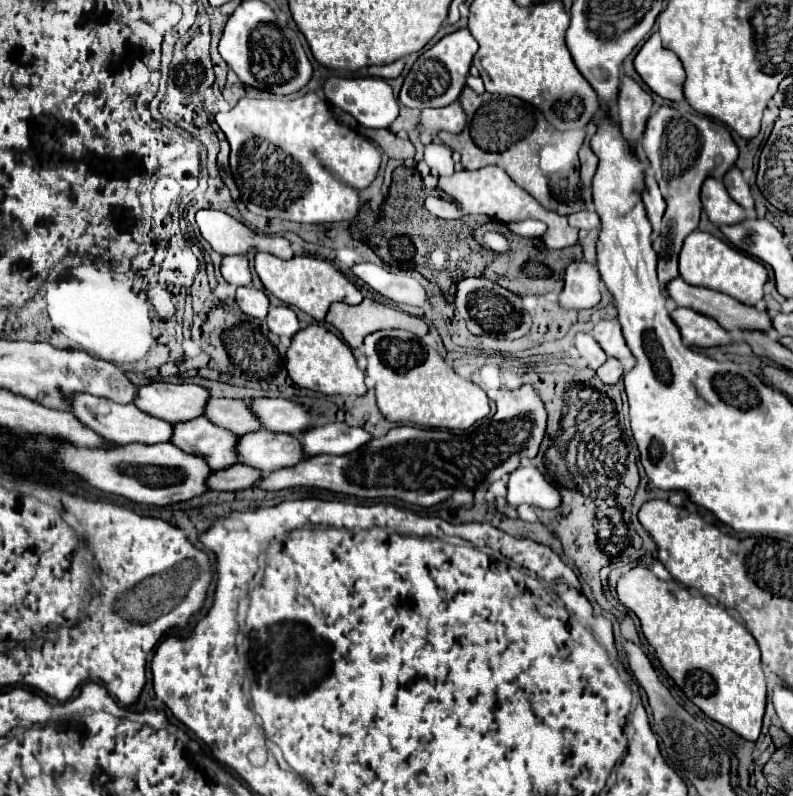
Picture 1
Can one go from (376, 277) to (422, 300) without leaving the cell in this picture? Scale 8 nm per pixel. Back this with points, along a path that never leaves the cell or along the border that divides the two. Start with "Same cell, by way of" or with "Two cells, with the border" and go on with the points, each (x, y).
Same cell, by way of (397, 293)

